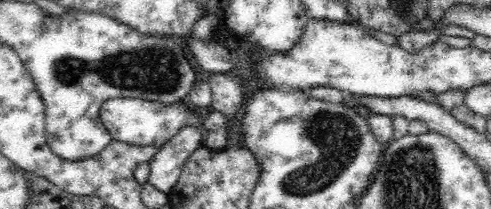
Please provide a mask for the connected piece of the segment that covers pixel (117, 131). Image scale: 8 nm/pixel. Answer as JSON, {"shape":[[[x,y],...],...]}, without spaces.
{"shape":[[[117,97],[105,101],[99,109],[100,117],[105,128],[110,132],[114,141],[137,146],[163,146],[181,129],[197,126],[204,131],[203,117],[191,110],[185,101],[165,105],[159,101],[147,101],[141,98]]]}

